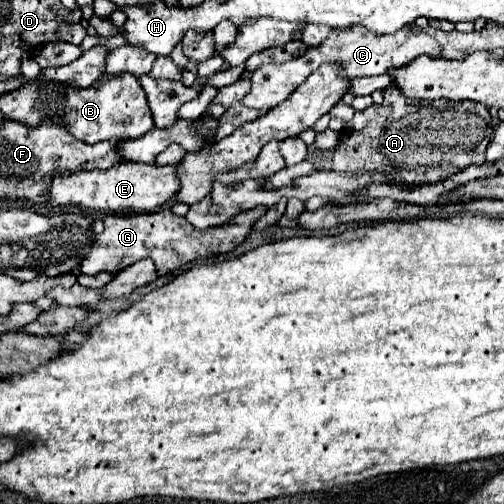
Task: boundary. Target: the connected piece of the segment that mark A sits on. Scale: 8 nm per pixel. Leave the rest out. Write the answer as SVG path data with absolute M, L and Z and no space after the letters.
M385 88L383 94L385 100L381 106L373 104L363 112L355 112L355 116L343 126L339 132L339 144L333 152L331 170L343 172L347 176L383 172L389 176L391 184L425 184L445 180L469 164L485 162L485 150L493 138L493 122L487 108L481 108L481 104L473 104L471 100L463 100L461 104L449 104L449 100L409 100L401 96L397 88Z

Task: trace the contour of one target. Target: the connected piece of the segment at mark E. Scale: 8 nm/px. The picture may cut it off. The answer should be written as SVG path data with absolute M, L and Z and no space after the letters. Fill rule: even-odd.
M123 162L109 170L75 172L69 176L55 176L51 184L51 198L47 206L81 206L103 214L125 214L125 212L155 212L167 206L169 200L179 192L181 184L175 166L151 166L141 162Z

